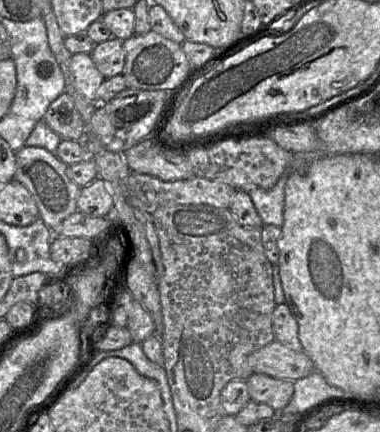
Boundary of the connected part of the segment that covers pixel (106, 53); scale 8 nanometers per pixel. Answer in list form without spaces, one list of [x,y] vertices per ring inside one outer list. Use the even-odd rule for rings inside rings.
[[[111,37],[104,42],[95,44],[91,57],[96,68],[105,79],[123,73],[125,65],[123,41]]]

